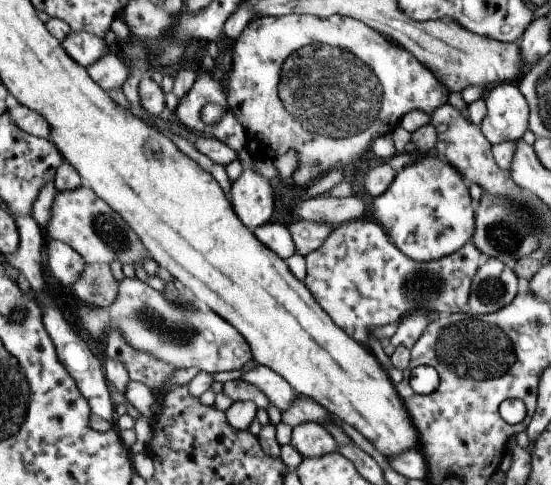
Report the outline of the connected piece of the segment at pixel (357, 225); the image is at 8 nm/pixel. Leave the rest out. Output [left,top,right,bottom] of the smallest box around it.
[302,216,483,346]

